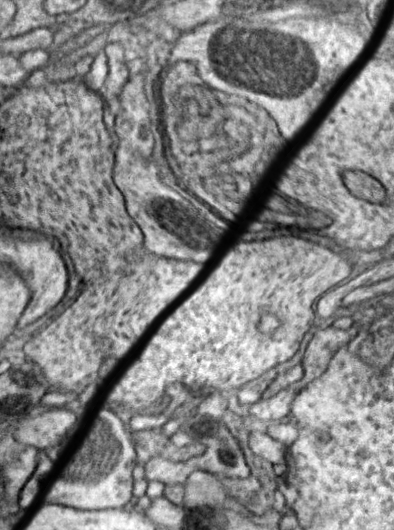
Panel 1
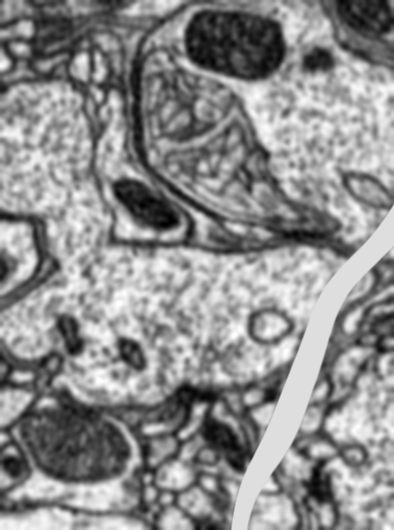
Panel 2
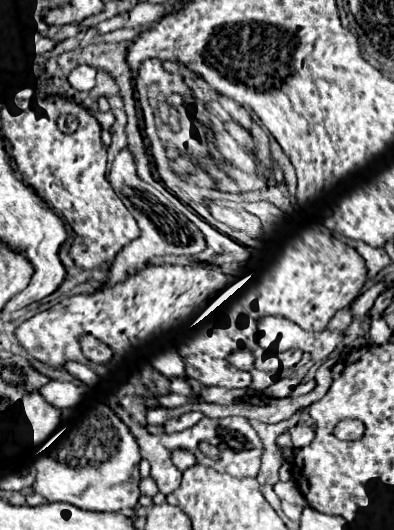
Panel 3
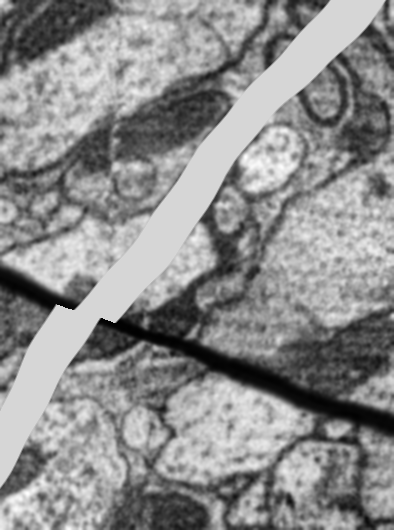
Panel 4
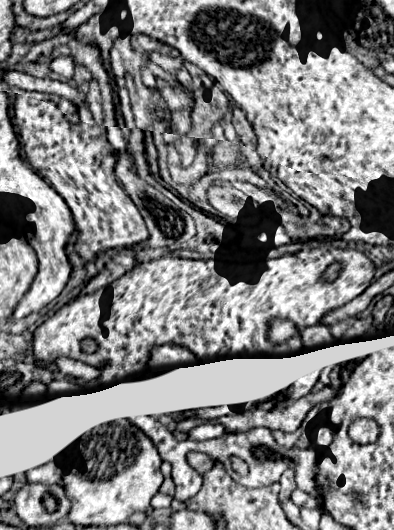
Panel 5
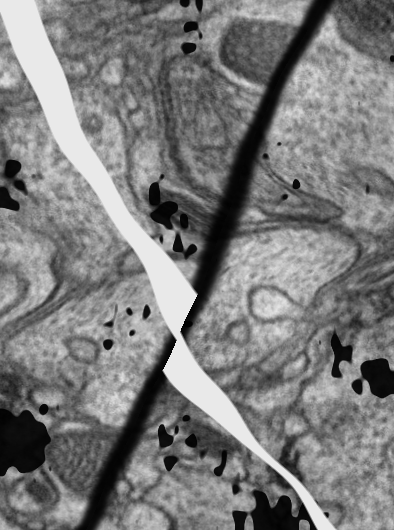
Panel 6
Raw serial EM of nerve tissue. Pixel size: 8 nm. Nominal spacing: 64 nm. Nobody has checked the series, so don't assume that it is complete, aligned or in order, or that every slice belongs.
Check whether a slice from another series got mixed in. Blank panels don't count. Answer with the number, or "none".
4

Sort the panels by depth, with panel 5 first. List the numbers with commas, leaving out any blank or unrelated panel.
5, 3, 6, 2, 1

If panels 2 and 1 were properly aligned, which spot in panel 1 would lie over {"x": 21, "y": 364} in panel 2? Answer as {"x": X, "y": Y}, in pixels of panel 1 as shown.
{"x": 60, "y": 386}

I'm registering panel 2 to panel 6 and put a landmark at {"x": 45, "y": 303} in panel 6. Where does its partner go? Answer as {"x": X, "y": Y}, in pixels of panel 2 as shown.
{"x": 30, "y": 278}

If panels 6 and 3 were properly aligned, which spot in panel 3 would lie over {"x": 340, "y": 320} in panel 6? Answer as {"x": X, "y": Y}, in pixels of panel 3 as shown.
{"x": 355, "y": 345}

